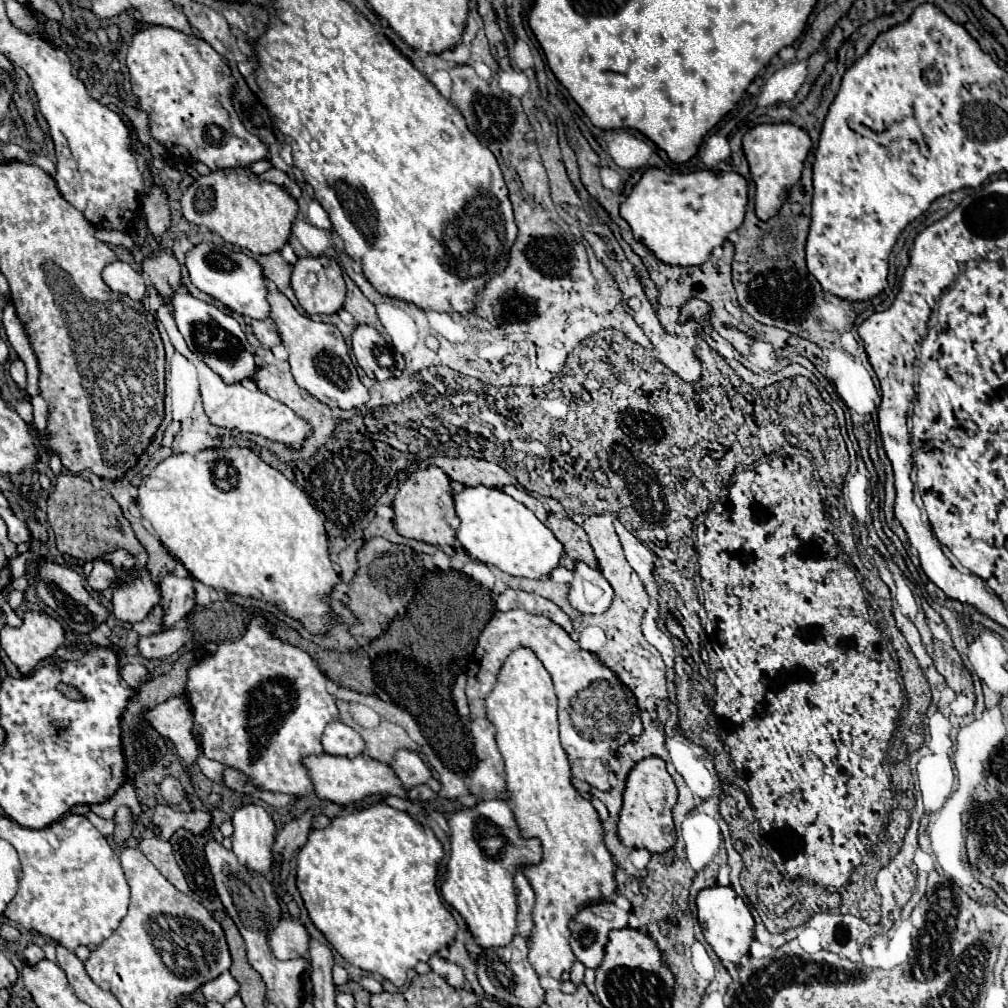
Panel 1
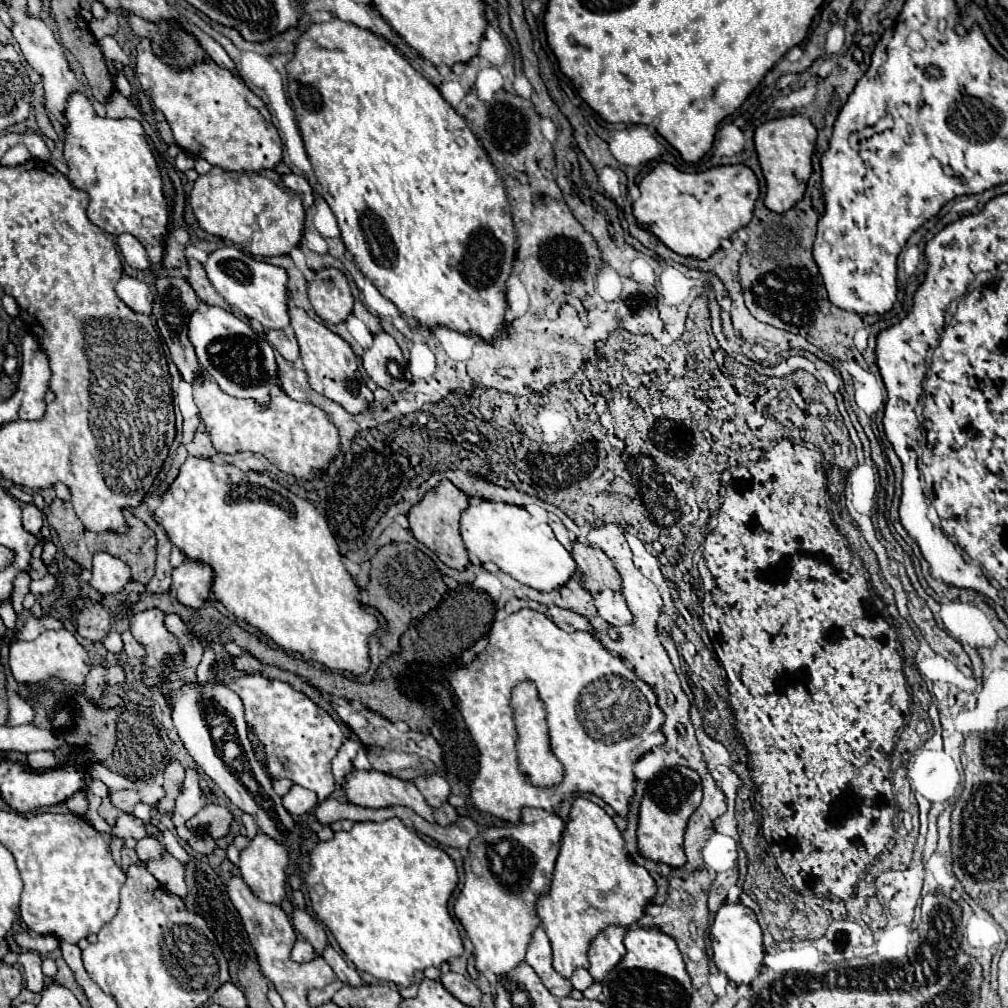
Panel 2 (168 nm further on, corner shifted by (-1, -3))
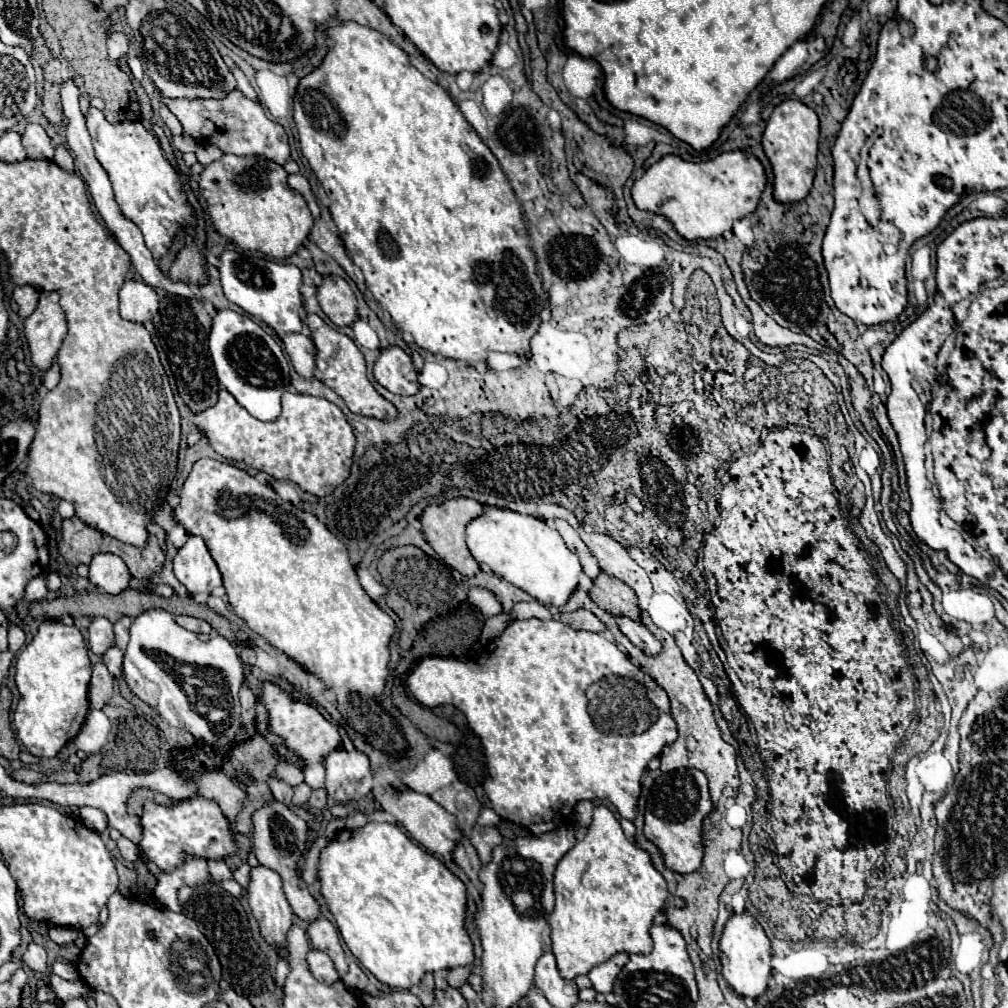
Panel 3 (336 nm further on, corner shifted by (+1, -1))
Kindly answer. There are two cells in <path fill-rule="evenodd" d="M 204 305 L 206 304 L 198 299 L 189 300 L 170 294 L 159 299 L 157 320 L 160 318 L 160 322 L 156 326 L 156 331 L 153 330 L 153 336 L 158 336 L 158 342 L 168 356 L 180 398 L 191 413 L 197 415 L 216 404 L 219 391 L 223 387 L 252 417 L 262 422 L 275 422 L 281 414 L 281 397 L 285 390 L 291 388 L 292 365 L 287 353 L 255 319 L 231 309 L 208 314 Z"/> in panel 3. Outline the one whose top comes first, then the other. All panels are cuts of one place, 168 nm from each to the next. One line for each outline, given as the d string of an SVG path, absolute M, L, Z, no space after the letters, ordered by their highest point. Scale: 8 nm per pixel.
M166 294L164 298L159 299L157 320L160 318L160 322L156 331L153 330L153 336L158 336L158 342L168 356L170 370L178 384L178 394L193 415L214 406L221 389L209 352L212 312L208 314L204 305L206 304L198 299L189 300Z
M231 309L214 312L212 317L209 352L219 384L230 392L238 404L246 408L252 417L262 420L262 422L275 422L281 414L281 397L285 390L291 388L292 365L287 353L268 332L261 328L259 322L251 317Z

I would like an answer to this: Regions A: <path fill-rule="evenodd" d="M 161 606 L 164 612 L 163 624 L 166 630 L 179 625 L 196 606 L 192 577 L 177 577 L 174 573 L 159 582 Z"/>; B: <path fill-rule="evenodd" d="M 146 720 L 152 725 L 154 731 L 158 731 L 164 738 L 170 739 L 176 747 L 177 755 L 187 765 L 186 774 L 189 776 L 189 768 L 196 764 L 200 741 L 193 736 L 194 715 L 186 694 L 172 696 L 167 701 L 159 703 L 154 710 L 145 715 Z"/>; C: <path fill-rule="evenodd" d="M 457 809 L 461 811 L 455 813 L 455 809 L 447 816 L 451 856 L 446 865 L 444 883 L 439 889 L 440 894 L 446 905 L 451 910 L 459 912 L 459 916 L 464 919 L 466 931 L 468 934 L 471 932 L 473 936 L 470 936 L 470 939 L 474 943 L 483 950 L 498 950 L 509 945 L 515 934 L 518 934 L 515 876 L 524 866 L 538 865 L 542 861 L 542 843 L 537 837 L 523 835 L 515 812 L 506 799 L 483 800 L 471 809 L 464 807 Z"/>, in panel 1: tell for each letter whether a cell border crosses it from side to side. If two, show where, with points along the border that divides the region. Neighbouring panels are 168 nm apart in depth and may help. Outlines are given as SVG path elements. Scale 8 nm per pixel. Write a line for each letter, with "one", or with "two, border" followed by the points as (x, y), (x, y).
A: one
B: one
C: one

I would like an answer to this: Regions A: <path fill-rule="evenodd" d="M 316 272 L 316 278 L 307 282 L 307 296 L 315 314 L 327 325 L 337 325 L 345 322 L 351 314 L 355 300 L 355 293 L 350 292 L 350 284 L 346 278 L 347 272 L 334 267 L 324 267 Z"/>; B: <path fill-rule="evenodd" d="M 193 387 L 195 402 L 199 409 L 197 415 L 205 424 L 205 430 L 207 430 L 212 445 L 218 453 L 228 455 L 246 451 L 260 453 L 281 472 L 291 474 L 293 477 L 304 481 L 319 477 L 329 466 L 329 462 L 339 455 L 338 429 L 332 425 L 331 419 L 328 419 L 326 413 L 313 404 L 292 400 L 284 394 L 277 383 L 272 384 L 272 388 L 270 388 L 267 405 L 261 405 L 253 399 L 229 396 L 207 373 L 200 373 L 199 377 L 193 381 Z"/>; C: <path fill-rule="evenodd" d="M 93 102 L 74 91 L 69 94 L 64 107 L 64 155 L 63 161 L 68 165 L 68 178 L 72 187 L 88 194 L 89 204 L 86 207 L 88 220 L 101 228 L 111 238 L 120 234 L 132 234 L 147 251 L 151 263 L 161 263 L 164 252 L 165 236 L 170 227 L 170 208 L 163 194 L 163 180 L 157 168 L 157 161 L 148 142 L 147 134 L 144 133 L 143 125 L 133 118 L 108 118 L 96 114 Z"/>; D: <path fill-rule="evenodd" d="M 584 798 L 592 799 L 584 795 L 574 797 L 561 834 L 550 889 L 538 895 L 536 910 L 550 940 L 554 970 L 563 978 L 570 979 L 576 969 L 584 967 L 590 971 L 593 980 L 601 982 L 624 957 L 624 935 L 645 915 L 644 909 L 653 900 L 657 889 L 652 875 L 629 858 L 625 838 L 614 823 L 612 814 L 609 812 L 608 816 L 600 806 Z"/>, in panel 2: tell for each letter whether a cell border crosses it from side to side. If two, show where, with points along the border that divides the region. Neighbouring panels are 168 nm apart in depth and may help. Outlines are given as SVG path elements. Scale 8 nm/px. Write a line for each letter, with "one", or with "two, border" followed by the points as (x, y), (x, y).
A: one
B: one
C: one
D: two, border (627, 928), (624, 925), (608, 924), (591, 940), (586, 952), (589, 963), (587, 969)

